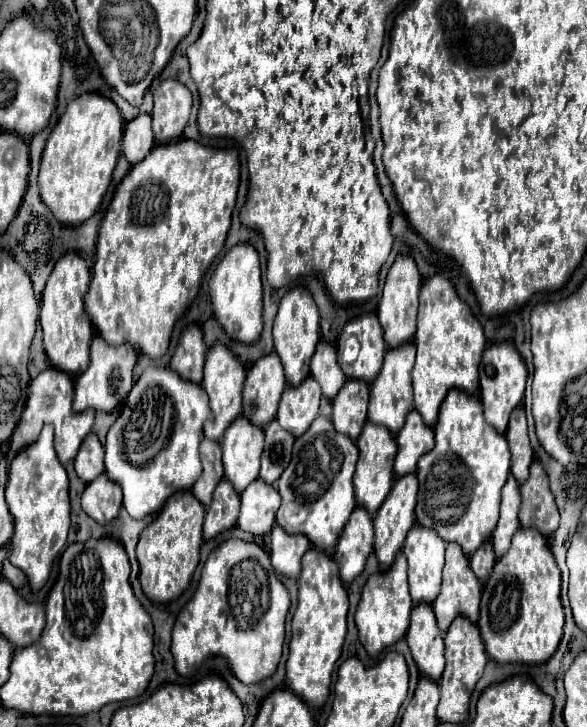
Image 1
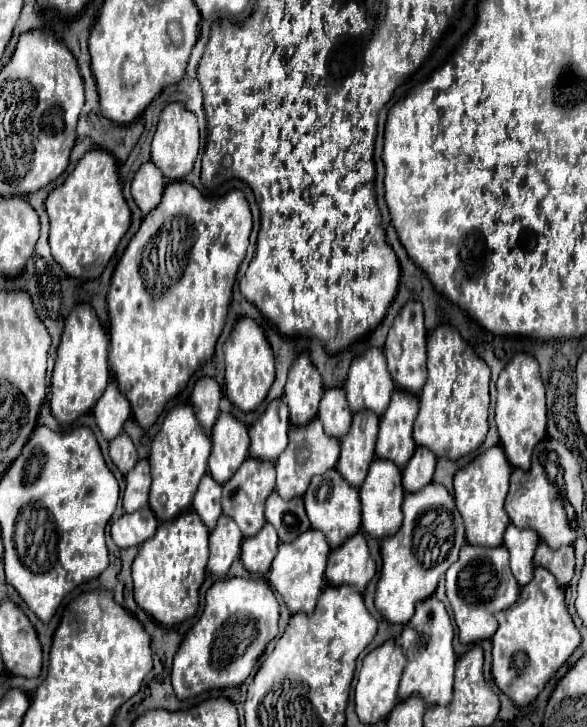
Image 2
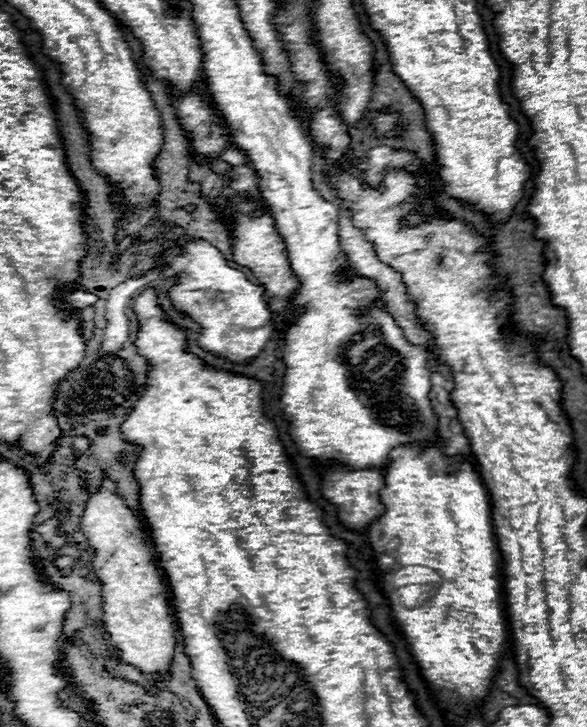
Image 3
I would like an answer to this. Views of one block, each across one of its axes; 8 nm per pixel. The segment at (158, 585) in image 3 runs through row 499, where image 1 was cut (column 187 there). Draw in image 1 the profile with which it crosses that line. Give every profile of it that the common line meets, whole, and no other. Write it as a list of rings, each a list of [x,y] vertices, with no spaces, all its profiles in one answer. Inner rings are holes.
[[[162,80],[154,88],[152,130],[158,144],[178,140],[190,118],[192,94],[178,80]]]

